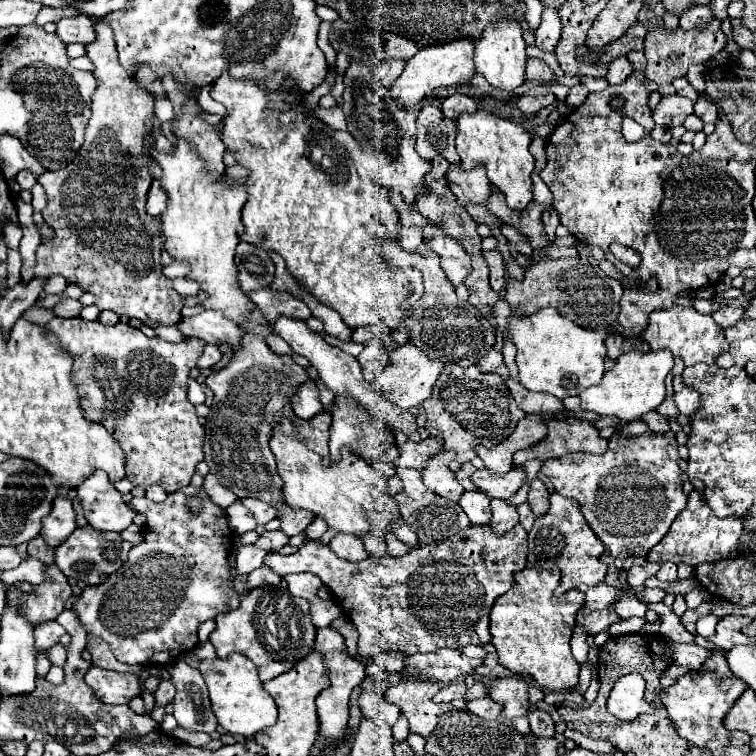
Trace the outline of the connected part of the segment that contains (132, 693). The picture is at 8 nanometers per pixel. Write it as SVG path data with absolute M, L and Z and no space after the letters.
M92 667L86 673L86 683L96 691L102 703L130 703L138 695L138 677L132 673L116 673L100 667Z

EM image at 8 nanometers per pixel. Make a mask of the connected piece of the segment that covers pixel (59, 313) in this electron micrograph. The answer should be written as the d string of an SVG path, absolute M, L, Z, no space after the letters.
M62 297L62 299L60 299L56 305L54 305L52 313L54 313L56 317L78 317L80 309L82 309L82 305L80 305L78 301Z

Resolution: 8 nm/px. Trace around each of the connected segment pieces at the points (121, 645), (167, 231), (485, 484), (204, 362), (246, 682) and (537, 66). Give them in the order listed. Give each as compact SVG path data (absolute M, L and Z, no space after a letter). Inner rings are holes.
M182 491L168 495L164 503L154 503L146 497L142 499L134 497L130 501L130 507L148 517L144 541L132 547L128 563L120 571L116 571L116 575L110 575L110 579L100 587L86 587L80 595L80 601L72 607L86 633L104 639L120 663L128 665L170 663L172 659L180 657L182 653L198 645L200 623L216 617L222 611L232 611L240 605L240 595L236 595L236 591L232 589L232 575L228 565L232 531L228 527L226 513L208 497L204 497L204 493L200 495L200 499L202 499L200 513L192 515L188 509L188 497Z
M178 139L176 149L170 151L158 151L152 147L150 155L162 167L162 177L158 181L168 195L166 211L160 217L166 251L174 257L174 261L188 263L190 271L186 279L194 279L206 293L206 299L202 303L206 309L220 311L226 315L226 319L242 325L246 317L256 309L250 297L240 289L234 263L236 245L240 243L240 233L244 231L240 221L248 195L244 191L244 185L226 185L224 181L228 177L222 177L222 181L210 181L204 161L182 139Z
M482 469L482 471L476 471L472 475L472 481L490 499L492 497L508 499L510 495L514 495L524 485L524 479L526 479L524 469L512 469L506 475L492 475L492 473L488 473L488 469Z
M206 345L206 347L204 347L204 353L202 353L200 361L198 361L198 367L200 367L200 369L208 369L208 367L216 365L220 359L222 359L220 349L214 347L214 345Z
M232 653L226 659L218 659L218 657L206 659L206 661L200 661L198 671L202 673L202 677L206 681L212 711L214 711L218 723L224 727L224 731L234 733L234 735L254 737L258 731L276 723L276 717L278 717L276 703L264 691L260 679L258 679L258 671L246 655Z
M528 59L526 77L528 77L528 81L534 81L534 83L542 83L542 81L556 81L556 77L554 77L552 69L550 69L542 59Z

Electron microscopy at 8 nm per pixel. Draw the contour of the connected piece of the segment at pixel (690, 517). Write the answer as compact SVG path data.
M692 491L688 495L686 509L674 519L668 535L652 547L652 551L646 555L646 561L650 563L686 563L690 567L698 567L702 563L716 563L722 559L734 559L738 555L738 537L742 533L742 519L738 517L726 517L718 519L714 511L702 501L702 495Z

